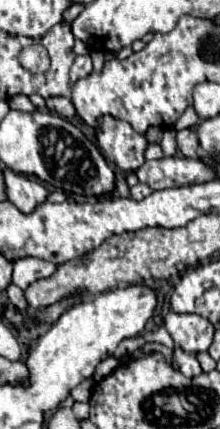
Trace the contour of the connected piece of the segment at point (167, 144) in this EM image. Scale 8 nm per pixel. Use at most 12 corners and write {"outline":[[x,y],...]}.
{"outline":[[176,130],[164,132],[160,146],[164,156],[174,156],[176,152]]}

